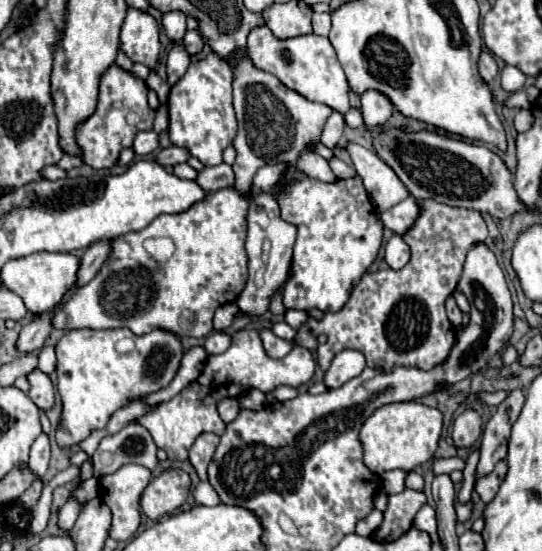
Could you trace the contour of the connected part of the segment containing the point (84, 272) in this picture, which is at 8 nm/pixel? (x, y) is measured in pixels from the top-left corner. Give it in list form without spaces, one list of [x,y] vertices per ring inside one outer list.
[[[112,239],[98,241],[88,247],[88,251],[82,255],[82,265],[78,271],[78,287],[86,285],[100,271],[100,267],[106,263],[110,251],[112,251]]]

